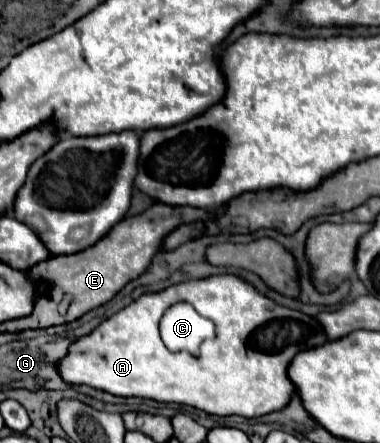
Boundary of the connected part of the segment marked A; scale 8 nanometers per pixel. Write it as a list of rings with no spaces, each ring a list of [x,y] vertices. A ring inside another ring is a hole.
[[[227,273],[227,275],[211,275],[195,281],[183,281],[163,291],[141,295],[131,305],[115,313],[113,317],[105,319],[93,333],[77,339],[71,345],[69,355],[65,357],[65,361],[61,361],[59,367],[61,367],[61,377],[73,385],[85,383],[121,397],[149,397],[165,403],[185,403],[213,415],[241,415],[251,419],[251,417],[261,417],[279,411],[291,401],[297,389],[287,375],[289,363],[299,351],[325,345],[327,341],[329,337],[325,335],[325,329],[315,317],[279,305],[267,295],[259,293],[249,281],[241,279],[239,275]],[[177,301],[191,303],[201,315],[215,321],[217,343],[219,343],[217,359],[201,359],[201,357],[195,359],[189,353],[171,353],[163,345],[159,337],[159,329],[155,327],[159,325],[163,311]]]

